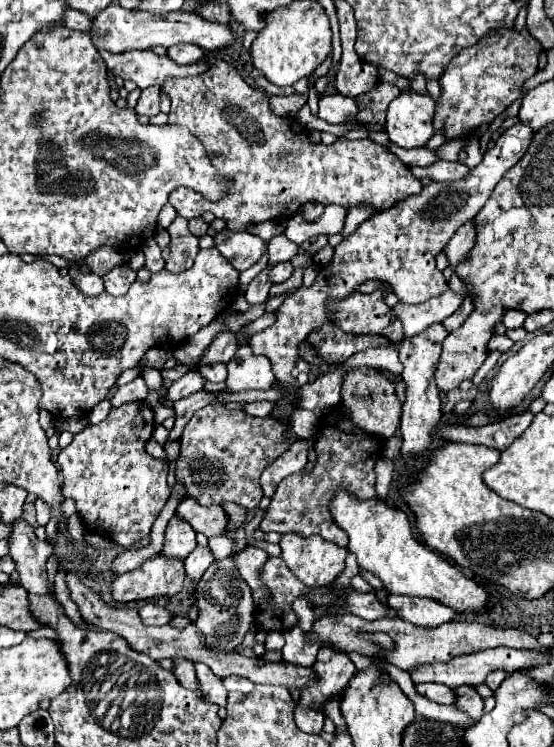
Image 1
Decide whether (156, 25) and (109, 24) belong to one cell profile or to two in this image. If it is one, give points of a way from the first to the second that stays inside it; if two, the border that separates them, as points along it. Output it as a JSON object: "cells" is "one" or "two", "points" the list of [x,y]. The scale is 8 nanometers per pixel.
{"cells":"one","points":[[117,35]]}

